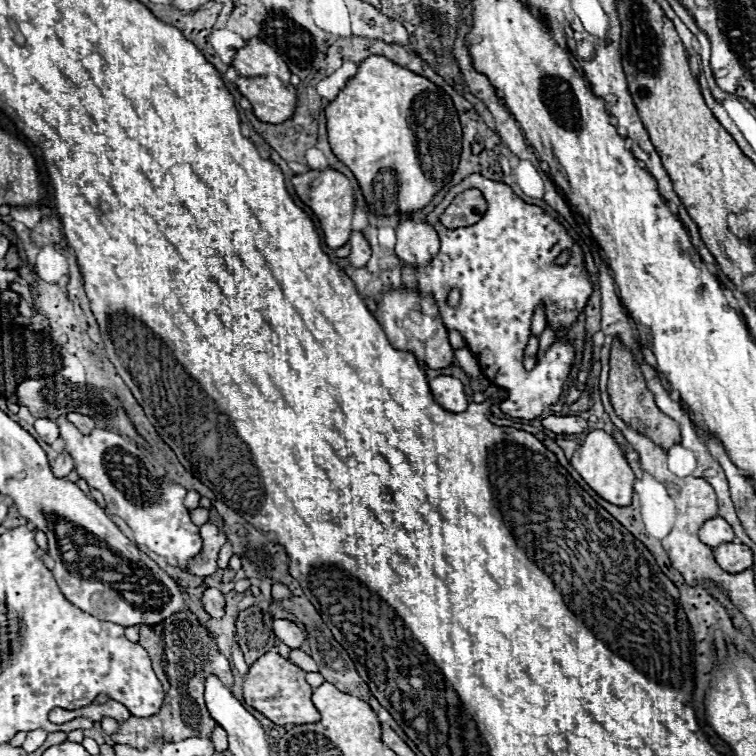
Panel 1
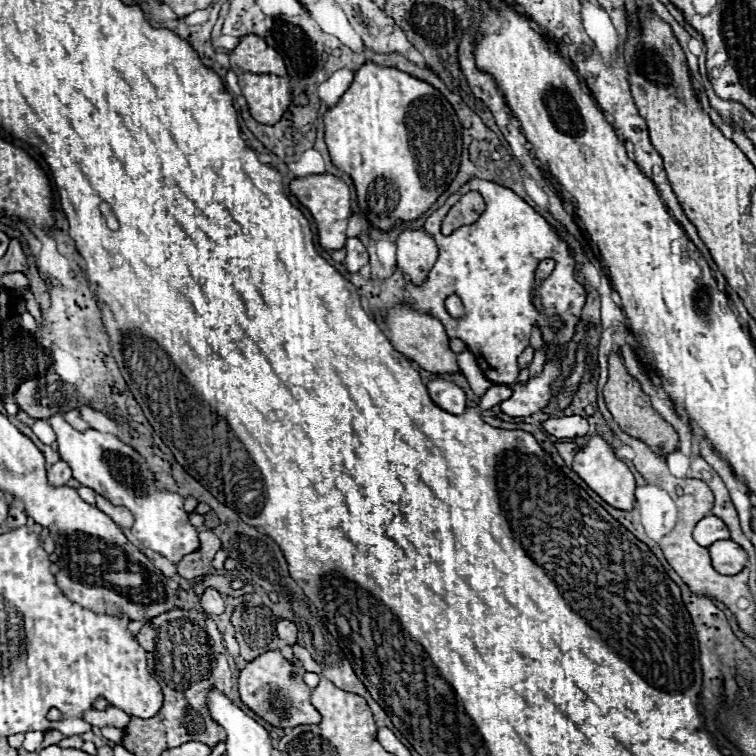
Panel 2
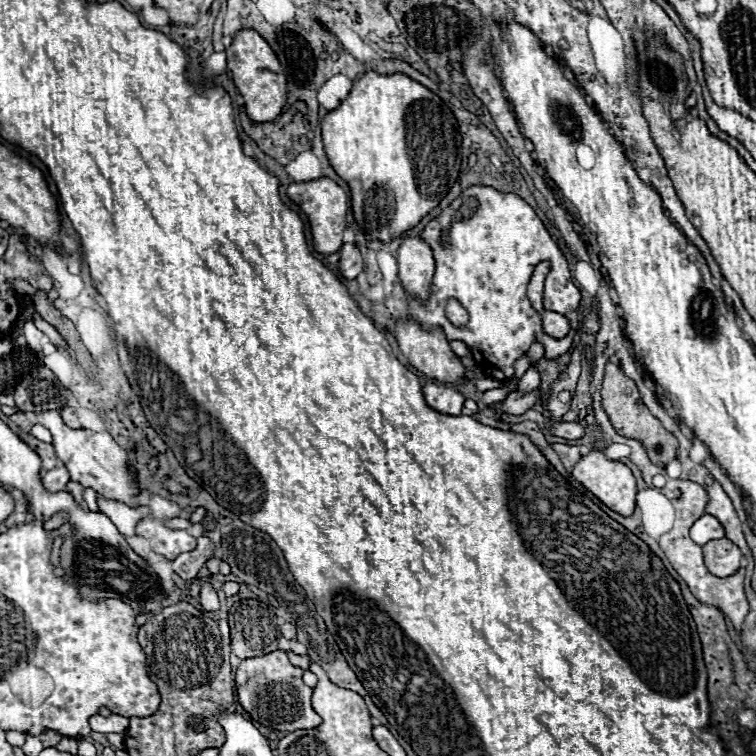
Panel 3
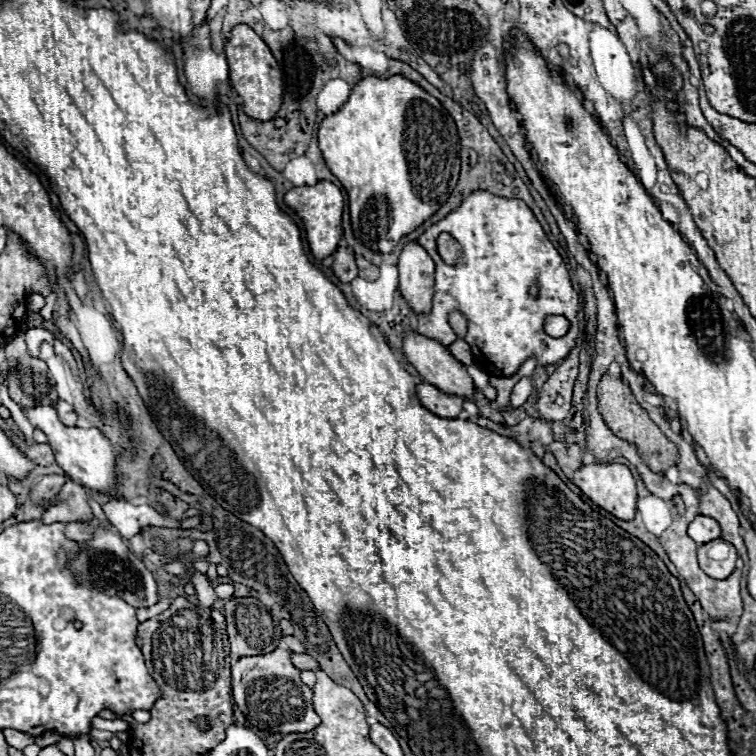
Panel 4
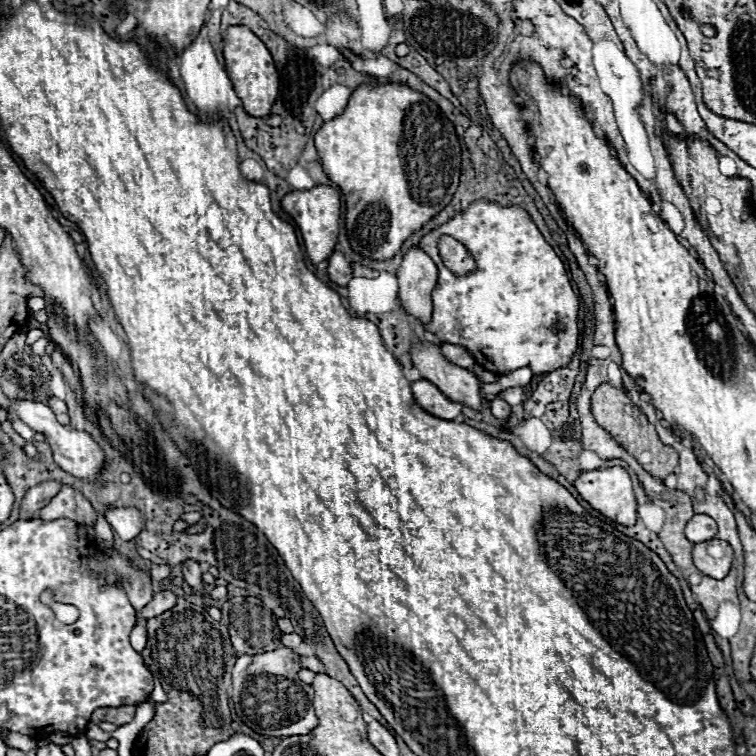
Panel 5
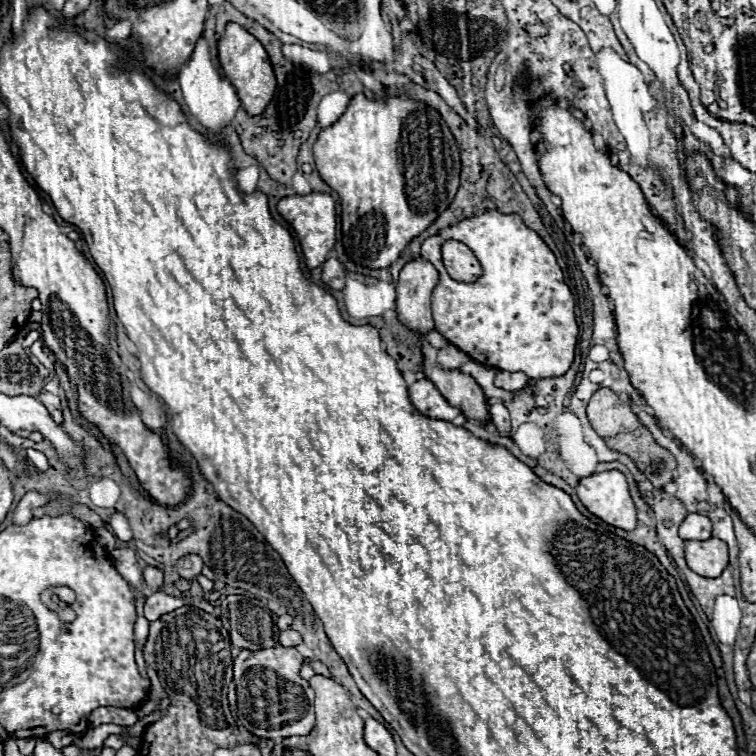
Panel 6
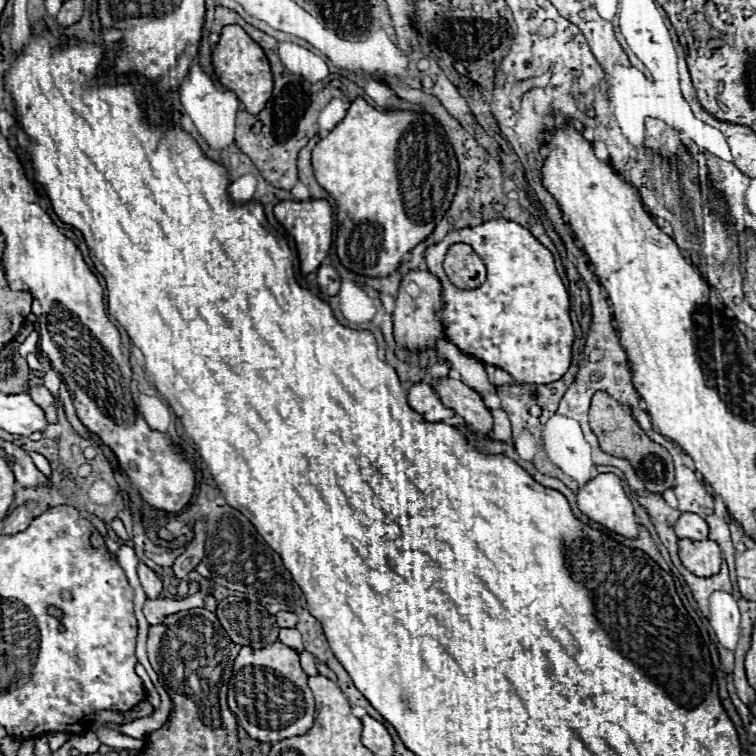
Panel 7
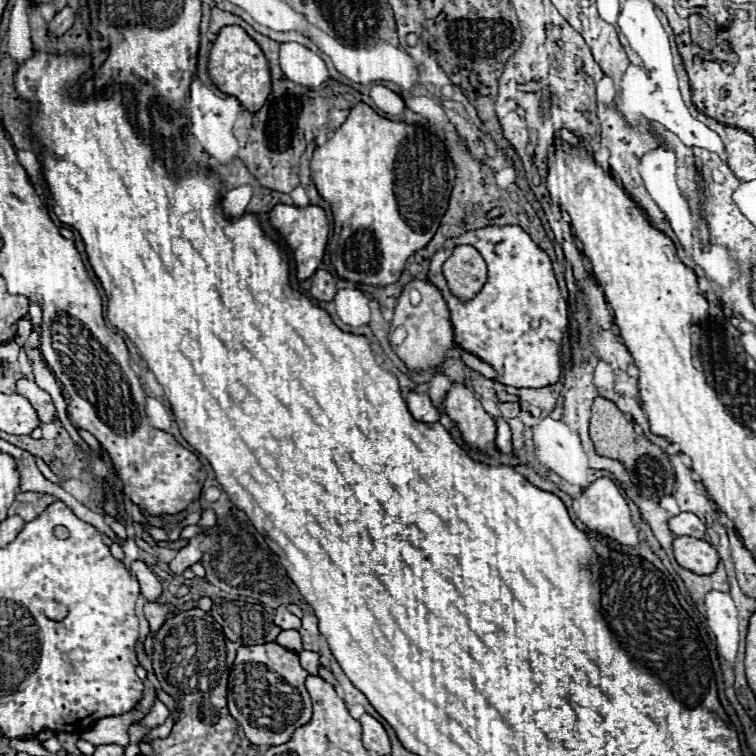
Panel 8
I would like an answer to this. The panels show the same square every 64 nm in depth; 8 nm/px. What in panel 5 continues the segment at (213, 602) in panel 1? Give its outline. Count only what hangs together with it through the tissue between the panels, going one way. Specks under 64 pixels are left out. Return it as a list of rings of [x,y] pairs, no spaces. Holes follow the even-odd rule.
[[[194,560],[184,562],[184,564],[182,564],[182,572],[184,572],[186,582],[188,582],[194,590],[202,592],[202,590],[206,588],[206,584],[204,584],[204,580],[202,580],[202,570],[200,570],[200,564],[198,564],[198,562],[194,562]]]

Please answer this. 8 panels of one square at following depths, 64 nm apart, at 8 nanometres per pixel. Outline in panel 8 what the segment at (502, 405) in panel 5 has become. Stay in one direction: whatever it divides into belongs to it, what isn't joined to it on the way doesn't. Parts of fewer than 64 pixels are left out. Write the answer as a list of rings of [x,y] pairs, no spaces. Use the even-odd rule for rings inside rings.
[[[496,416],[496,446],[502,450],[502,452],[510,452],[512,450],[512,442],[510,442],[510,426],[506,424],[504,418]]]

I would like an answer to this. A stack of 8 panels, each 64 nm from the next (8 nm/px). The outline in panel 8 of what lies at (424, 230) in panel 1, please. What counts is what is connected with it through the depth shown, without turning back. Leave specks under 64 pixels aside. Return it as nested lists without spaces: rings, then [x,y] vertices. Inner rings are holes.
[[[414,278],[404,286],[394,308],[394,318],[390,322],[390,344],[396,354],[406,362],[408,370],[414,372],[438,368],[446,360],[446,350],[454,346],[448,306],[440,290],[430,280]],[[414,292],[420,296],[420,300],[412,300]]]

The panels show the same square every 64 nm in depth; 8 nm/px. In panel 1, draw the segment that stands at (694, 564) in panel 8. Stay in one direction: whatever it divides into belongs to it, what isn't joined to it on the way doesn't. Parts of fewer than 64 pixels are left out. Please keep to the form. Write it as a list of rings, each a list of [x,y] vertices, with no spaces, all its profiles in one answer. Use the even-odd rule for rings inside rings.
[[[736,542],[720,544],[718,548],[714,548],[714,556],[726,572],[734,572],[734,574],[744,572],[744,570],[752,568],[752,564],[754,564],[752,550],[744,544],[736,544]]]

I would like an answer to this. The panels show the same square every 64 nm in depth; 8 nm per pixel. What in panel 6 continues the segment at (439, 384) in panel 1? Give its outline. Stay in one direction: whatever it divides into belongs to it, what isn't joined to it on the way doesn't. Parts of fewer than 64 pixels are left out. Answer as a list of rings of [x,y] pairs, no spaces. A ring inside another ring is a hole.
[[[418,380],[410,386],[410,400],[412,404],[430,418],[438,420],[452,420],[460,414],[456,406],[450,406],[444,396],[436,390],[436,386],[430,380]]]

